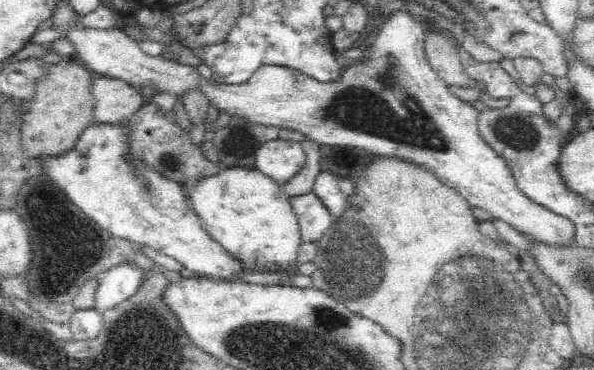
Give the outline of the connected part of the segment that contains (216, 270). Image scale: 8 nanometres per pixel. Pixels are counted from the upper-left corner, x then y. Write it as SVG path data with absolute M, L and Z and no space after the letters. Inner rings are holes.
M92 121L83 131L73 151L69 151L61 159L47 161L47 167L41 166L39 169L47 171L51 180L67 192L68 198L109 234L173 257L189 271L228 279L232 274L241 272L239 262L230 258L225 249L211 239L199 224L198 215L189 205L188 192L184 184L163 176L157 170L153 170L153 167L143 160L143 156L137 156L131 147L133 145L131 137L133 137L131 121L114 123Z

